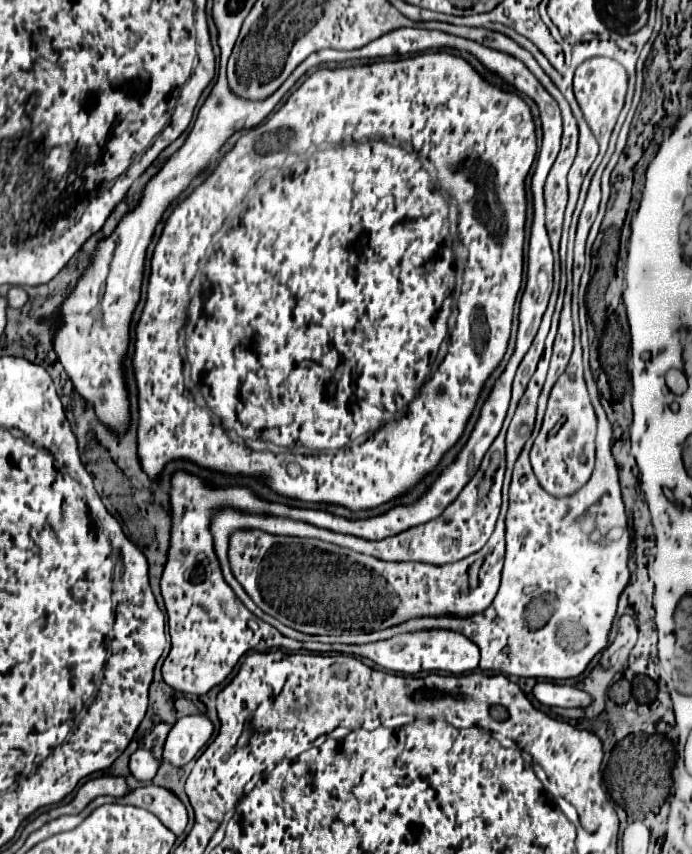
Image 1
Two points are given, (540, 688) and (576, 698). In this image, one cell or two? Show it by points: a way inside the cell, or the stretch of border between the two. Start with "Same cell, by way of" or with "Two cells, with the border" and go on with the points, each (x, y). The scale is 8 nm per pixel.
Same cell, by way of (556, 701), (572, 694)

